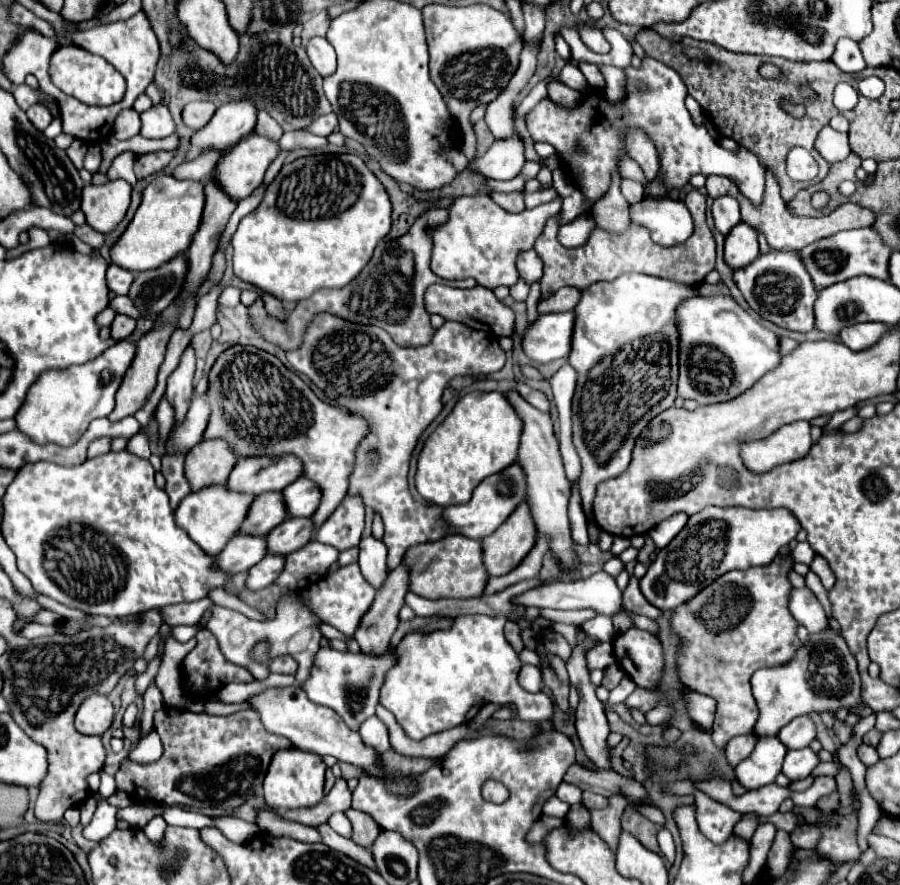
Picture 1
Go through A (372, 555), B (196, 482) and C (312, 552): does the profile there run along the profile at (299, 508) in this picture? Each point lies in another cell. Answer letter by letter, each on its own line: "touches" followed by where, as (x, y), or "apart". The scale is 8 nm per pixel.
A: apart
B: apart
C: apart

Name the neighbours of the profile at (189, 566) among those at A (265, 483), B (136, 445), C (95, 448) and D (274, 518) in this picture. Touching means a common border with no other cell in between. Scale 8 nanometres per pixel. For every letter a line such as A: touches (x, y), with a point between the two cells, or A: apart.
A: apart
B: touches (136, 455)
C: touches (99, 455)
D: apart

